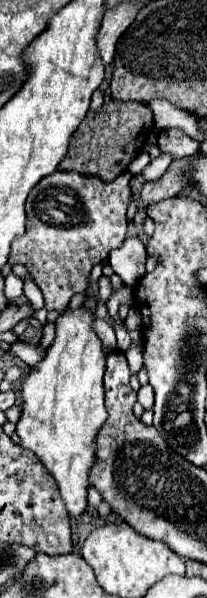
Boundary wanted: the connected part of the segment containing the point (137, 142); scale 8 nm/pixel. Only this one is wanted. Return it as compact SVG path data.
M108 100L104 102L100 112L88 110L86 118L70 136L68 154L60 162L60 170L76 170L84 176L102 178L102 182L112 182L120 176L132 158L138 154L145 141L152 132L152 110L148 104L142 102L118 102Z

